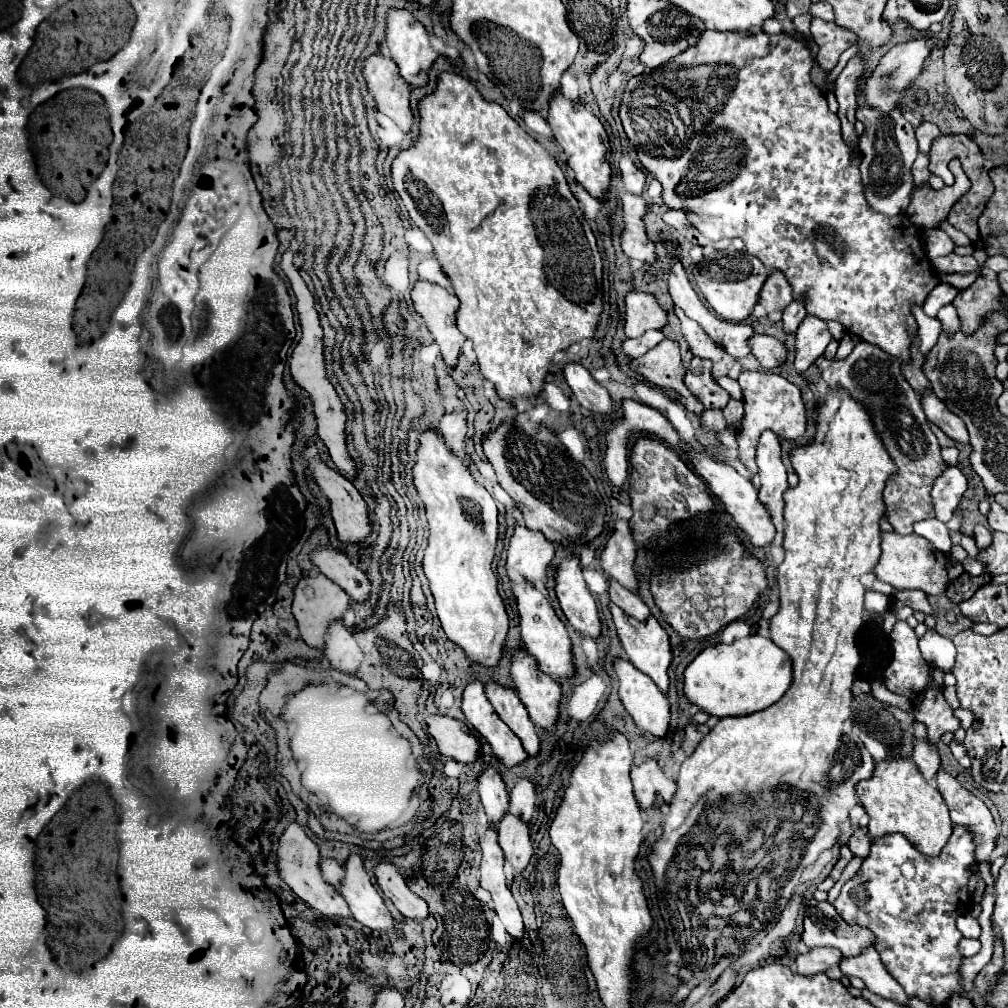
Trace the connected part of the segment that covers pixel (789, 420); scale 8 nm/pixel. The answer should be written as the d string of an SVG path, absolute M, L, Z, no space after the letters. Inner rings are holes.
M742 372L738 378L740 386L742 386L742 402L744 402L744 416L740 422L740 428L736 430L736 440L738 440L738 458L740 462L748 468L750 478L754 478L758 474L756 462L754 462L754 452L756 452L756 444L758 438L764 430L772 430L782 442L790 442L792 446L796 446L804 432L806 432L806 408L800 396L800 390L788 382L786 378L782 378L780 374L774 372Z

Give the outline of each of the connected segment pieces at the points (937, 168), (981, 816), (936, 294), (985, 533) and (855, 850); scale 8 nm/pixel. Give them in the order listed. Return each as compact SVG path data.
M932 162L932 174L940 176L946 186L952 186L954 184L954 176L948 170L948 162Z
M944 768L936 774L938 792L942 794L944 802L950 808L950 818L954 824L964 824L974 832L974 844L976 844L976 860L990 860L990 852L994 848L998 828L992 820L992 814L988 806L978 800L972 792L968 792L952 774L948 774Z
M940 282L940 284L926 296L926 300L924 300L924 312L926 312L928 316L936 318L940 306L950 304L956 294L958 294L958 290L956 290L952 284L942 284L942 282Z
M982 524L974 526L974 540L976 540L978 548L988 548L990 546L990 536L992 536L992 532L986 526L982 526Z
M864 828L854 830L854 834L850 836L850 840L848 840L848 844L846 844L846 846L852 850L852 854L856 854L856 856L860 856L860 858L864 858L864 856L866 856L866 852L868 852L868 846L870 846L868 832L866 832Z

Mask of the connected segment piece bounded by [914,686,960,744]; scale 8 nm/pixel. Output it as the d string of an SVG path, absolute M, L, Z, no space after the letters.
M930 686L922 704L914 710L918 722L926 724L930 740L936 744L944 732L956 732L960 728L960 720L954 718L954 710L946 702L942 694L942 686Z

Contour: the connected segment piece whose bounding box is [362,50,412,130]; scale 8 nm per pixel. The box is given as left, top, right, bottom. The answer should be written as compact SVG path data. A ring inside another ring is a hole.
M376 50L364 60L362 78L366 80L366 90L374 98L376 108L390 116L402 130L412 124L412 112L408 102L410 86L400 76L398 66L382 50Z

